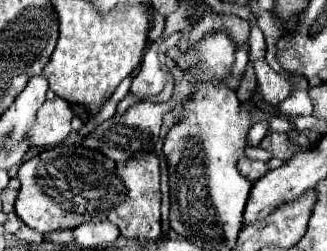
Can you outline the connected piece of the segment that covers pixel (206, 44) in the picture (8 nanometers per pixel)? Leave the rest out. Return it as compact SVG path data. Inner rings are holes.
M217 31L207 35L205 39L201 39L197 43L199 53L199 69L205 69L209 73L213 73L215 77L225 75L231 65L233 65L233 55L235 55L235 45L229 39L229 35L225 35L225 31Z

